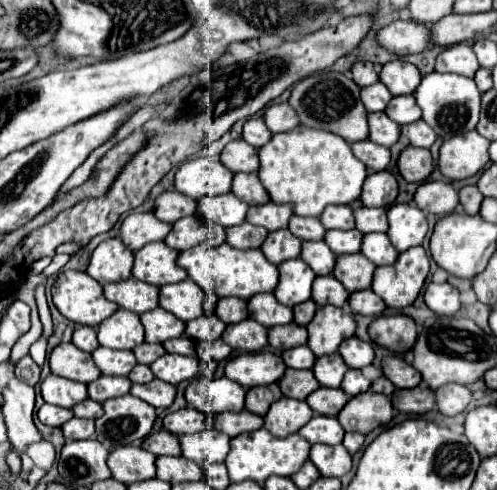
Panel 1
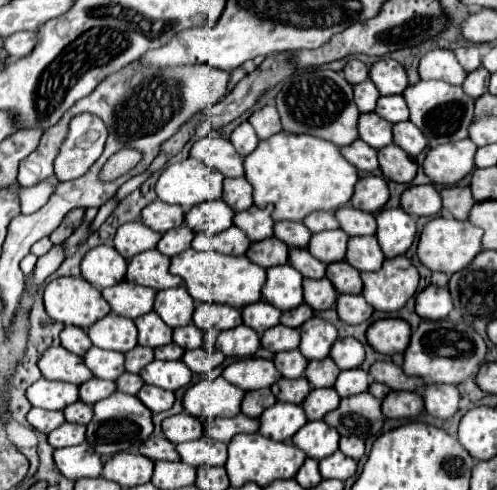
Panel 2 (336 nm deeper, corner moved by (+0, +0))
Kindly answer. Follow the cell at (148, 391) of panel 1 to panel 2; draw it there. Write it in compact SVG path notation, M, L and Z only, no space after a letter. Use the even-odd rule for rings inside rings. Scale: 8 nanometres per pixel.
M144 386L144 388L138 392L138 398L140 398L152 412L168 410L168 408L172 408L172 404L174 404L174 392L162 390L162 388L158 388L158 386Z

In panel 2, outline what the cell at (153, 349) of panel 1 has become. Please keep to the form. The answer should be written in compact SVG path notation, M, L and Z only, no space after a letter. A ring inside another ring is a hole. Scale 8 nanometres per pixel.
M136 346L126 354L126 372L138 374L146 364L154 360L154 350L146 346Z

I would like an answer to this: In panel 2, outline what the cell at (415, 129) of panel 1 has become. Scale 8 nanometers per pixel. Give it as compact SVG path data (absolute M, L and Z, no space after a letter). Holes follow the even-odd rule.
M412 122L394 124L394 142L412 158L426 148L426 136Z

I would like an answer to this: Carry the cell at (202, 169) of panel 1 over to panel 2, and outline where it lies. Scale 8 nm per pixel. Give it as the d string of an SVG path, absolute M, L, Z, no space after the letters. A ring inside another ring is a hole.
M186 158L182 162L170 164L156 182L156 194L162 202L178 204L184 210L192 206L214 200L214 190L220 188L222 194L224 176L196 158Z

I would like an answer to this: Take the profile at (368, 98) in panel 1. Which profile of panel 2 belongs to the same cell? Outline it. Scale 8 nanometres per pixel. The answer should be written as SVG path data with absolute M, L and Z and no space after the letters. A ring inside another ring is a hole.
M366 80L354 86L354 100L360 112L374 112L378 98L380 98L380 92L372 84L372 80Z

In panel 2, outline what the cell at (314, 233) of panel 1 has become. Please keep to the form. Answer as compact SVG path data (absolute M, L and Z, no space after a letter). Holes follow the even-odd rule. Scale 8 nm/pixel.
M276 222L274 236L284 240L288 246L304 248L310 242L312 232L302 222Z

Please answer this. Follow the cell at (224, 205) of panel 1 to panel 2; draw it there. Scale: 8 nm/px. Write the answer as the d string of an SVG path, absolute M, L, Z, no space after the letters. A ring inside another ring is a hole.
M224 200L202 202L186 214L186 226L192 228L192 232L218 234L222 230L228 230L232 224L234 210Z

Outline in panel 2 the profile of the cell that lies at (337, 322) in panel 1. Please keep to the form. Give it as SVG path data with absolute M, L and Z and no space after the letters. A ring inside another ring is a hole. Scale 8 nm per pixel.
M314 316L308 322L304 322L300 326L302 332L302 342L298 346L298 350L308 358L308 360L322 360L330 354L332 344L338 338L336 326L332 326L330 322Z

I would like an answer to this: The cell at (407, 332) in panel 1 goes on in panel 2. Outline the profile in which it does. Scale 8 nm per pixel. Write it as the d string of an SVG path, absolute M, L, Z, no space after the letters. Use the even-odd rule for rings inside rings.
M384 318L366 330L368 344L380 354L404 352L410 340L410 324L402 318Z

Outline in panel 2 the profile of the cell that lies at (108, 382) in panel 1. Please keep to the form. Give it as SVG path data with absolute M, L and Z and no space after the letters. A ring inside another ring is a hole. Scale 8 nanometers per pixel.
M90 378L88 382L80 386L80 400L84 404L94 406L98 400L104 400L112 392L116 392L116 382L102 380L102 378Z

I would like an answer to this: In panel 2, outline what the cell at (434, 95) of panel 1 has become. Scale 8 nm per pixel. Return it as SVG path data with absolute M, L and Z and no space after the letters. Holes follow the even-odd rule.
M420 80L418 84L408 86L402 96L410 108L410 122L424 132L430 146L468 138L468 126L472 124L474 114L474 98L468 96L462 86L452 86L442 80Z

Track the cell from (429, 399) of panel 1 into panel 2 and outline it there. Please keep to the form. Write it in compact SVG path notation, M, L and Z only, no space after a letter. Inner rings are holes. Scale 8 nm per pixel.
M390 392L382 400L382 414L386 418L416 418L424 410L424 400L416 392Z

